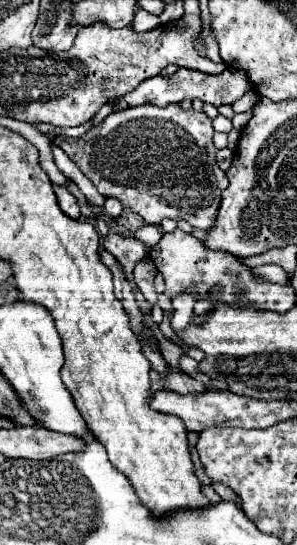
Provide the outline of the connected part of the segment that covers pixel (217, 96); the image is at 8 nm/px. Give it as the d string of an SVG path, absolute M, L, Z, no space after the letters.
M180 68L170 78L156 76L156 78L140 82L140 86L136 90L132 90L132 92L116 98L116 100L112 100L112 104L116 106L116 110L126 110L126 108L142 106L142 104L168 106L168 104L180 104L182 100L196 100L196 98L200 98L202 102L210 102L214 106L222 106L222 104L232 104L234 100L244 96L248 90L252 90L252 86L248 84L248 76L246 76L246 72L242 72L238 68L226 68L218 76L208 76L204 72L194 72L194 70Z

